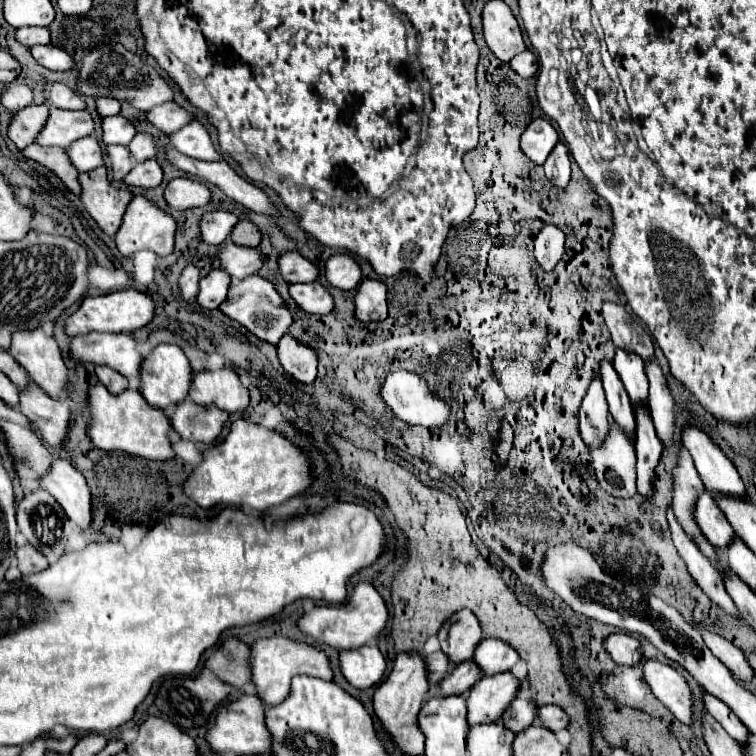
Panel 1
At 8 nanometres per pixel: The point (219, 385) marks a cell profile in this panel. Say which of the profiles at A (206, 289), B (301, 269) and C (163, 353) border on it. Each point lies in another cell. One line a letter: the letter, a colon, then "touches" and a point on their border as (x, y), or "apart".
A: apart
B: apart
C: touches (189, 385)

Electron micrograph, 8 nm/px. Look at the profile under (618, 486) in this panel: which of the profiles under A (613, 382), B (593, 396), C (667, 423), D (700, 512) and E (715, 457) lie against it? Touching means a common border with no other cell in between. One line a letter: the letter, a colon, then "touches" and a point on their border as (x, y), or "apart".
A: touches (621, 426)
B: touches (604, 437)
C: apart
D: apart
E: apart

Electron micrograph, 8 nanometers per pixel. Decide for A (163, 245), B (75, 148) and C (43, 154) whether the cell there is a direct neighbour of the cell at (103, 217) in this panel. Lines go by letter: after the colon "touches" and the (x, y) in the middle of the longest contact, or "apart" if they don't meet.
A: touches (123, 216)
B: touches (91, 169)
C: touches (78, 184)

